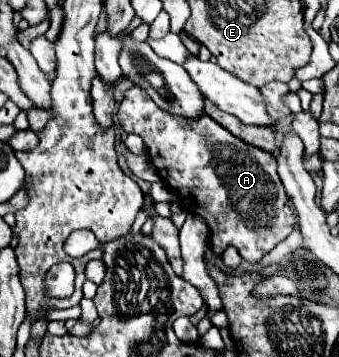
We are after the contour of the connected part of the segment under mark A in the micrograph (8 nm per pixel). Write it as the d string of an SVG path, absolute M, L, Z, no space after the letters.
M135 85L125 92L123 102L117 110L117 118L127 134L137 134L145 140L151 162L155 164L167 186L175 194L179 194L179 204L187 212L201 216L209 224L213 252L221 254L229 244L233 244L247 262L255 264L267 252L271 252L281 240L285 240L293 230L295 212L287 202L283 186L279 184L275 154L239 140L207 114L199 118L173 116L161 110L145 90Z

